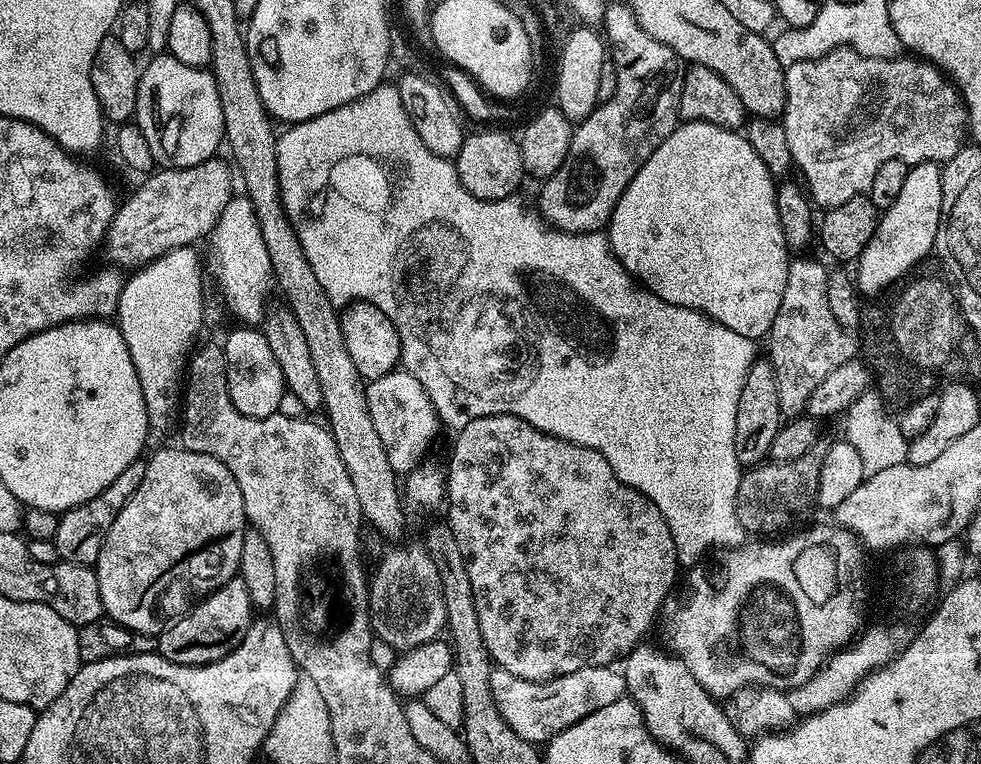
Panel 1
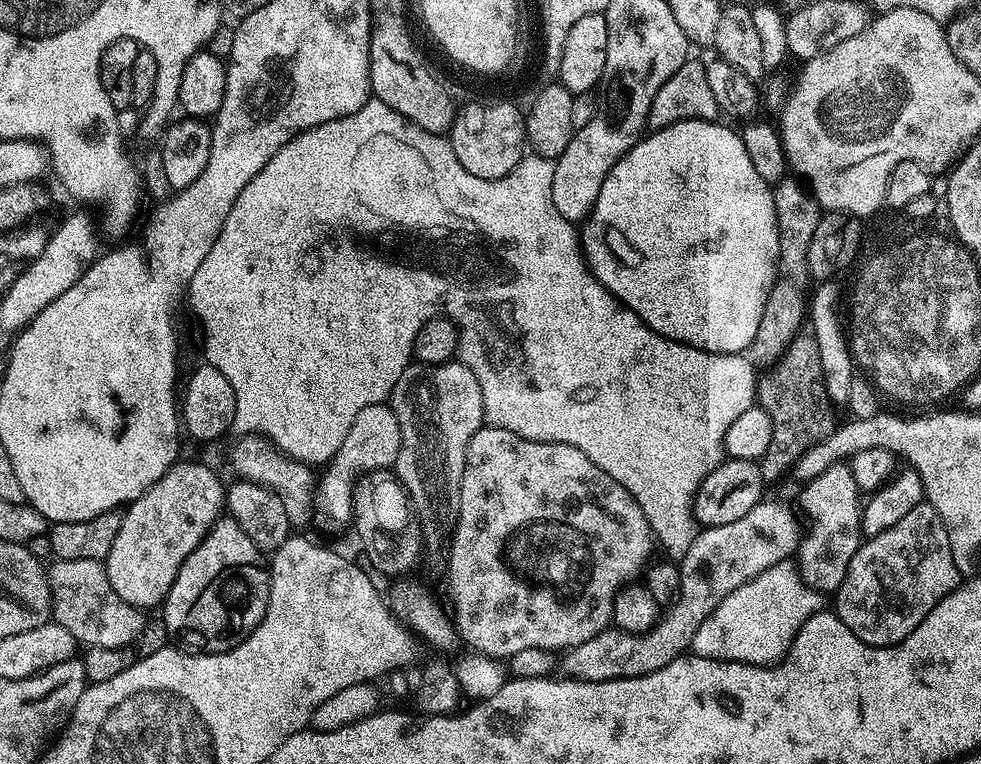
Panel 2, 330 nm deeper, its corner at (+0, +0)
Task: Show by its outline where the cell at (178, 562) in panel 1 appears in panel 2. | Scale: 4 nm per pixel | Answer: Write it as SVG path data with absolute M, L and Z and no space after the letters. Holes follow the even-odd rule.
M187 458L173 464L166 474L162 474L162 478L158 478L158 482L154 482L154 486L150 486L150 490L146 490L146 494L123 509L122 526L118 526L118 538L114 538L114 546L110 546L106 561L110 586L114 586L118 598L145 610L151 610L155 604L156 607L163 605L182 562L186 562L188 555L200 545L225 508L226 484L216 477L214 469Z

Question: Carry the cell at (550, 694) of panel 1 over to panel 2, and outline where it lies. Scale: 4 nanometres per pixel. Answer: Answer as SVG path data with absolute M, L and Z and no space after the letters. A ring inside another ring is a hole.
M761 499L738 522L726 526L714 526L697 531L690 550L679 557L680 588L676 599L661 611L660 618L645 632L623 632L609 626L594 638L569 649L563 657L562 668L574 680L606 682L622 678L638 678L670 666L679 656L685 655L698 634L698 626L710 618L710 614L738 586L750 582L762 570L770 570L778 562L789 559L797 551L802 528L796 525L796 516L784 504L776 500Z

